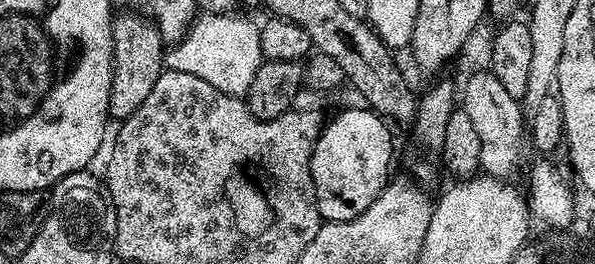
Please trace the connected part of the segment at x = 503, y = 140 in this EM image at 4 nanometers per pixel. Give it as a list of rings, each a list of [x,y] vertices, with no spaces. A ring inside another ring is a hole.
[[[486,68],[474,74],[466,82],[466,91],[460,94],[460,109],[468,112],[468,117],[480,135],[481,169],[489,177],[499,180],[509,179],[518,157],[522,154],[522,138],[524,142],[524,114],[518,108],[519,99],[508,96],[500,80]]]

